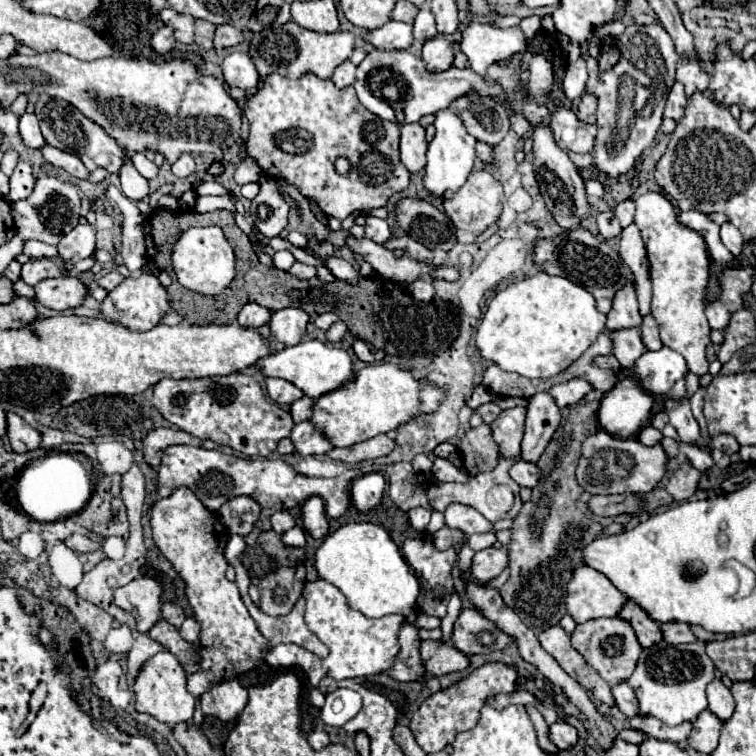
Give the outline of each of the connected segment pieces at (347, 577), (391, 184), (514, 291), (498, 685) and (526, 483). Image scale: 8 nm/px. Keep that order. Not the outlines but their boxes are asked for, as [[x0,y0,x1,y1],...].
[[315,523,419,617],[245,73,409,221],[475,273,605,379],[409,661,519,753],[511,459,541,487]]

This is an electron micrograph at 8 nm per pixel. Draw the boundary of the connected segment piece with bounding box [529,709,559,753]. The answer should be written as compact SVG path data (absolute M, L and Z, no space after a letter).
M533 709L533 711L529 711L529 717L531 717L533 725L535 725L535 731L537 731L537 739L539 739L539 747L541 747L545 753L559 753L557 745L553 745L553 743L549 741L549 725L543 721L541 713Z

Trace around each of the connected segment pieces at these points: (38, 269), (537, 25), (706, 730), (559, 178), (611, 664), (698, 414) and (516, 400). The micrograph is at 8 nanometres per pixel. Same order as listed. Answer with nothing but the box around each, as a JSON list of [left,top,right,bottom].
[[21,259,63,285],[519,15,541,39],[689,711,723,755],[531,125,591,229],[571,619,641,687],[689,387,707,435],[495,397,527,409]]

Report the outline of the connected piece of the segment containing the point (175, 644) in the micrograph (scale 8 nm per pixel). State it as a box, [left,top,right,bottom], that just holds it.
[149,619,199,675]

